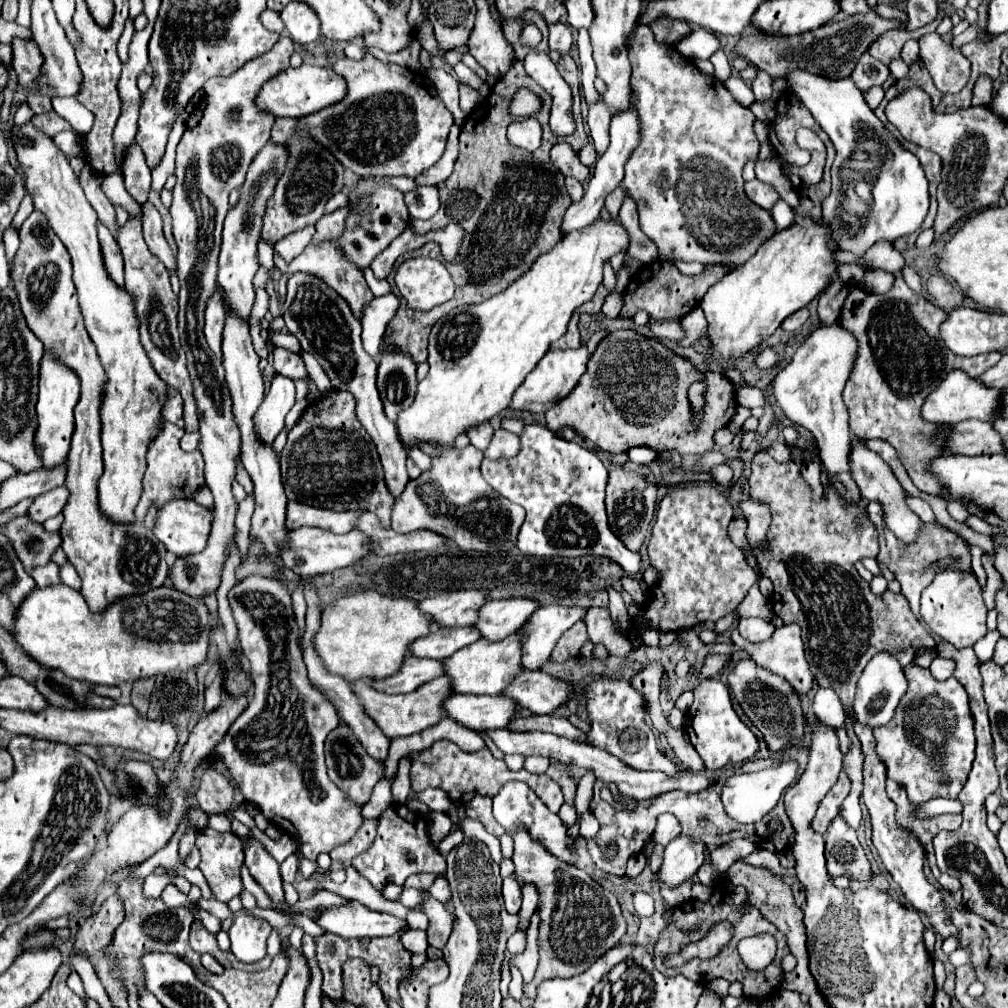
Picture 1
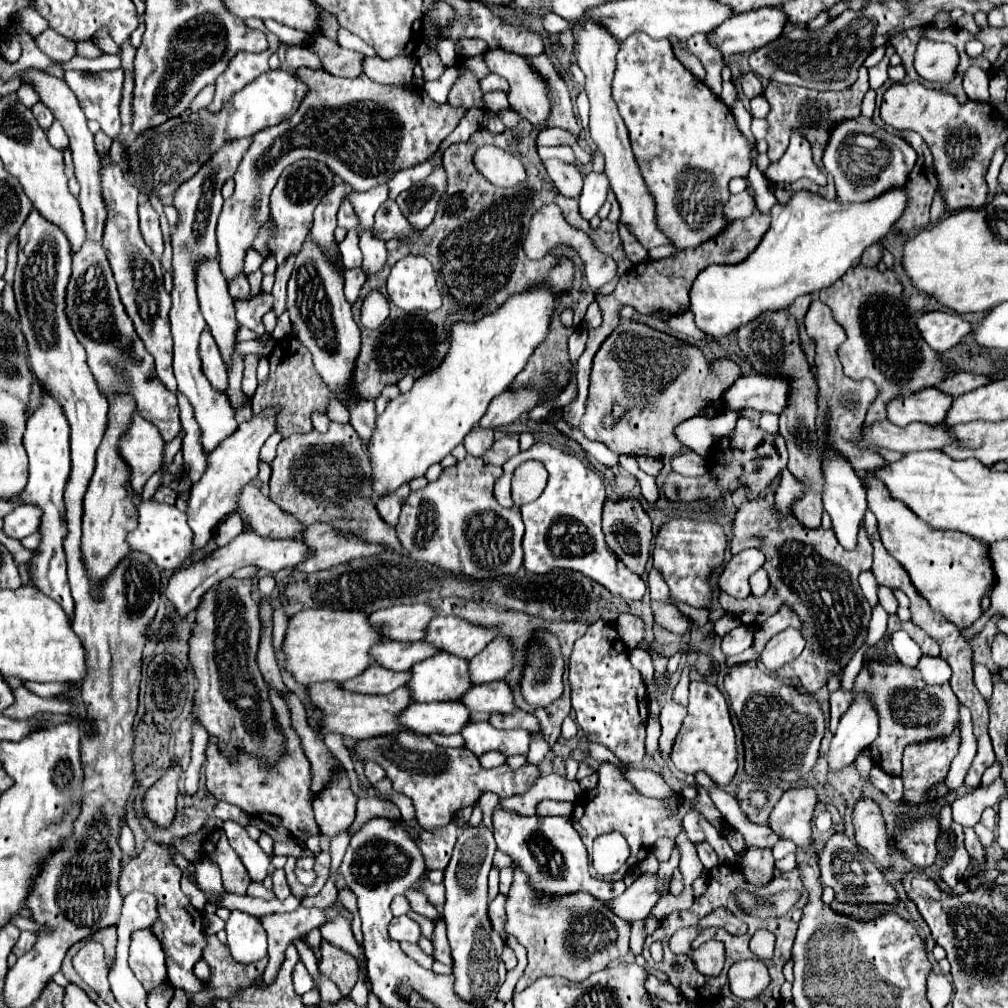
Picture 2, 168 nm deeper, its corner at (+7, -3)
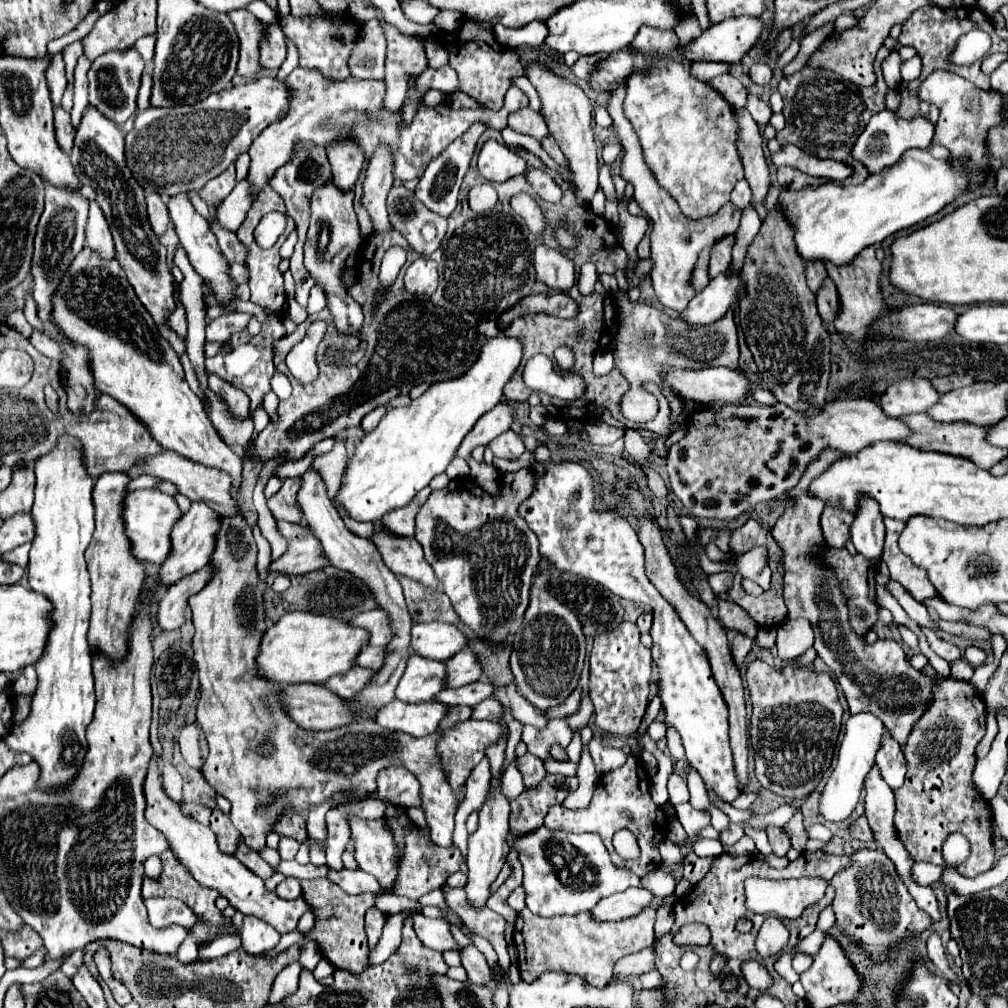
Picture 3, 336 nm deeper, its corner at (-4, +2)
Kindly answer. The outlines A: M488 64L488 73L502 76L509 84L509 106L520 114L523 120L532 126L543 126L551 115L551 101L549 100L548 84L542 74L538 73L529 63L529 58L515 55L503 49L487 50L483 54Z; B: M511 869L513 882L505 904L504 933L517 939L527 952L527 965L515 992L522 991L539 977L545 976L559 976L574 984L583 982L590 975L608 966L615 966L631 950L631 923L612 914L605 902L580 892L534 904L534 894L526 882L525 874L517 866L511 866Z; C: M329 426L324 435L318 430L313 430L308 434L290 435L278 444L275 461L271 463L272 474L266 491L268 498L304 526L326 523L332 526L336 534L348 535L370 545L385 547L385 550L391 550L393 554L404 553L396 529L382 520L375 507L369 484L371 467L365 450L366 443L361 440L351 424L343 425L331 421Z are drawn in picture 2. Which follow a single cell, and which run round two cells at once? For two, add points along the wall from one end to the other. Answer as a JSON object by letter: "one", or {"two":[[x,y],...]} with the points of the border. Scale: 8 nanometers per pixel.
{"A":"one","B":"one","C":"one"}

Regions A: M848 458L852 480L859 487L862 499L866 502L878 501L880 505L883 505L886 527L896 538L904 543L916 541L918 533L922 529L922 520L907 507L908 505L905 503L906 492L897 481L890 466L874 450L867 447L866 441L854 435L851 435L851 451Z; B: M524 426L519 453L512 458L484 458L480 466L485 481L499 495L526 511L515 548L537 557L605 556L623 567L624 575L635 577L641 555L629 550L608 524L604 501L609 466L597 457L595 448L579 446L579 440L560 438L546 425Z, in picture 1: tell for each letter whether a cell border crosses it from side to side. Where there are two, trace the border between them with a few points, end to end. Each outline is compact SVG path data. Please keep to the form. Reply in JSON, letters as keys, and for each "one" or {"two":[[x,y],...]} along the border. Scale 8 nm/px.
{"A":"one","B":"one"}

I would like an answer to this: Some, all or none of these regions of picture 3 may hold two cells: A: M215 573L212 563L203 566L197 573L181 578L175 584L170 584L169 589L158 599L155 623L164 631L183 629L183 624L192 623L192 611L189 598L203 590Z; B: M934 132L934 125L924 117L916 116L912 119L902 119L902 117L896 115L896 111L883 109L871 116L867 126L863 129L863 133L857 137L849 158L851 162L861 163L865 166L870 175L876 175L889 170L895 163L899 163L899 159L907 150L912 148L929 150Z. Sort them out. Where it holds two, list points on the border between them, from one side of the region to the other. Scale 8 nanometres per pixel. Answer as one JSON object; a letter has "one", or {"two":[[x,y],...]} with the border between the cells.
{"A":"one","B":"one"}

